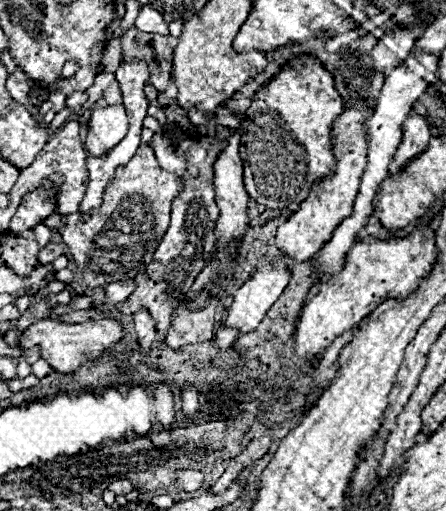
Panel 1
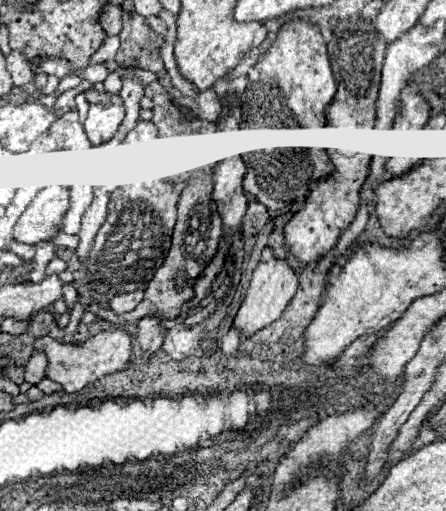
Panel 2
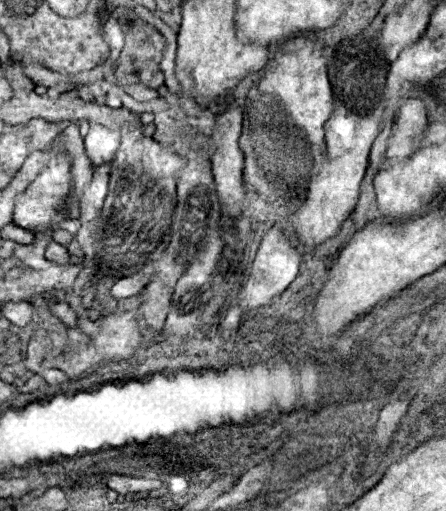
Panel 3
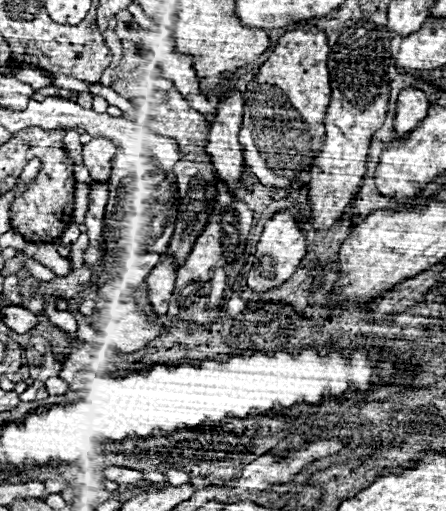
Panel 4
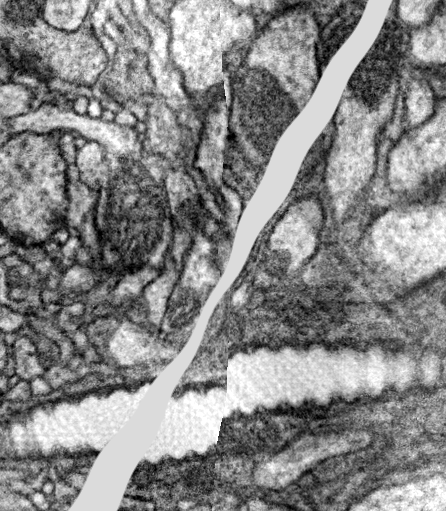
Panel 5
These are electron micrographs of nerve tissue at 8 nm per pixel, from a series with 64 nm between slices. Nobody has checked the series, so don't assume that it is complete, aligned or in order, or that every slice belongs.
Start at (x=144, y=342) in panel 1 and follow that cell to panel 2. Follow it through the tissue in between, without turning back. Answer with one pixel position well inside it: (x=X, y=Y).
(x=151, y=332)

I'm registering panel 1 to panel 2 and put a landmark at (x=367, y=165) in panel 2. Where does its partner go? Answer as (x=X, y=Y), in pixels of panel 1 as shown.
(x=366, y=156)

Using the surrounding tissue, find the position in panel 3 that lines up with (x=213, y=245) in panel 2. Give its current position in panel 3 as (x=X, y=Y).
(x=212, y=234)

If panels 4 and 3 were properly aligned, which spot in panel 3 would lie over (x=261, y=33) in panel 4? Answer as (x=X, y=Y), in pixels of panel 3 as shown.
(x=260, y=40)

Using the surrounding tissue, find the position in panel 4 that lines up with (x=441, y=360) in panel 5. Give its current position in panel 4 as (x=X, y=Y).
(x=423, y=357)

